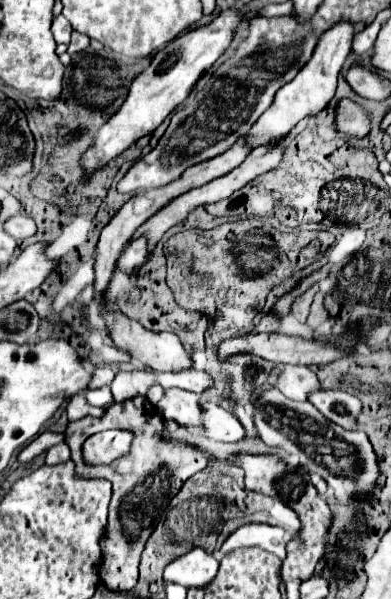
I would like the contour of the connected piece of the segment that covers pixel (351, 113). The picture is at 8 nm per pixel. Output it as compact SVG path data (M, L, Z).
M343 98L335 108L335 126L351 138L365 138L371 130L371 114L357 102Z

